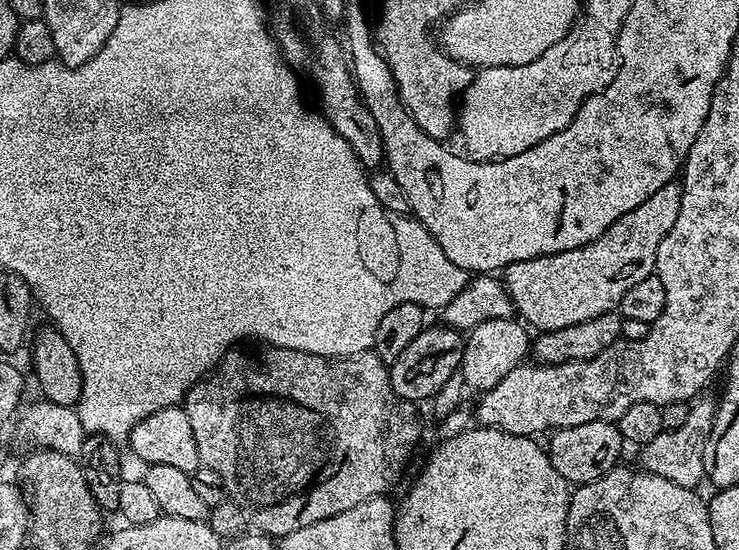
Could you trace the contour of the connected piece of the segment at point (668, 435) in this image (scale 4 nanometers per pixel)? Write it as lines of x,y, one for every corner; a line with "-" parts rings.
700,398
689,407
686,422
678,426
678,430
665,430
658,434
658,438
650,438
650,442
639,445
639,467
650,474
658,474
658,478
666,478
678,486
696,490
705,483
704,455
708,439
712,436
712,427
716,421
717,401

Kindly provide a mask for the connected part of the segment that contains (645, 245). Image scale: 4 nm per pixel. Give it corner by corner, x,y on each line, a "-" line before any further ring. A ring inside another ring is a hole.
679,183
662,186
642,206
634,206
630,214
622,214
618,222
586,242
586,246
508,265
503,269
502,281
519,319
529,329
544,333
617,311
622,294
655,273
658,246
670,234
670,226
678,222
683,193

